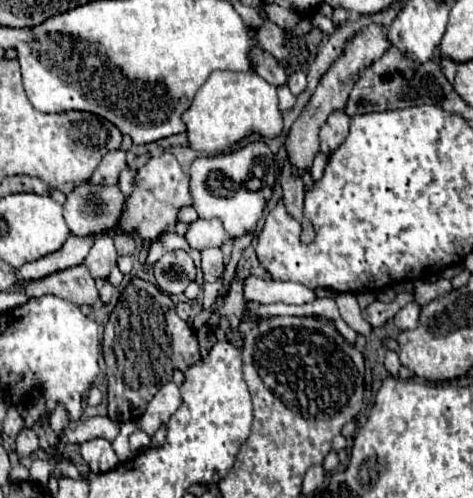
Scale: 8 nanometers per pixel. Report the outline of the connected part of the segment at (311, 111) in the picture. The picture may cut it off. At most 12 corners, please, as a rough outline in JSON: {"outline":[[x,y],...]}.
{"outline":[[375,24],[321,78],[285,150],[295,176],[311,170],[319,130],[343,110],[371,62],[389,48]]}

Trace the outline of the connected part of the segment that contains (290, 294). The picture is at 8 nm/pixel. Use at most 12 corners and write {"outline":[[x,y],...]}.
{"outline":[[247,278],[243,294],[261,304],[313,302],[303,284]]}

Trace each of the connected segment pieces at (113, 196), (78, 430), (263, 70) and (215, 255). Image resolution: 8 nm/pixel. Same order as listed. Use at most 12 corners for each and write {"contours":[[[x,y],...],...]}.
{"contours":[[[81,184],[67,194],[75,236],[115,230],[125,196]],[[108,416],[79,422],[60,439],[82,444],[93,438],[112,442],[120,431]],[[259,46],[251,52],[255,72],[275,88],[287,84],[277,60]],[[221,248],[201,252],[205,282],[213,282],[223,272]]]}

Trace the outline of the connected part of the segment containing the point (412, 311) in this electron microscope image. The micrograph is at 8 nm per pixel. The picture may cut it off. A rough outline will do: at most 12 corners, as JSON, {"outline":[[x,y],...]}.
{"outline":[[409,302],[393,318],[399,330],[417,326],[419,308],[417,302]]}

